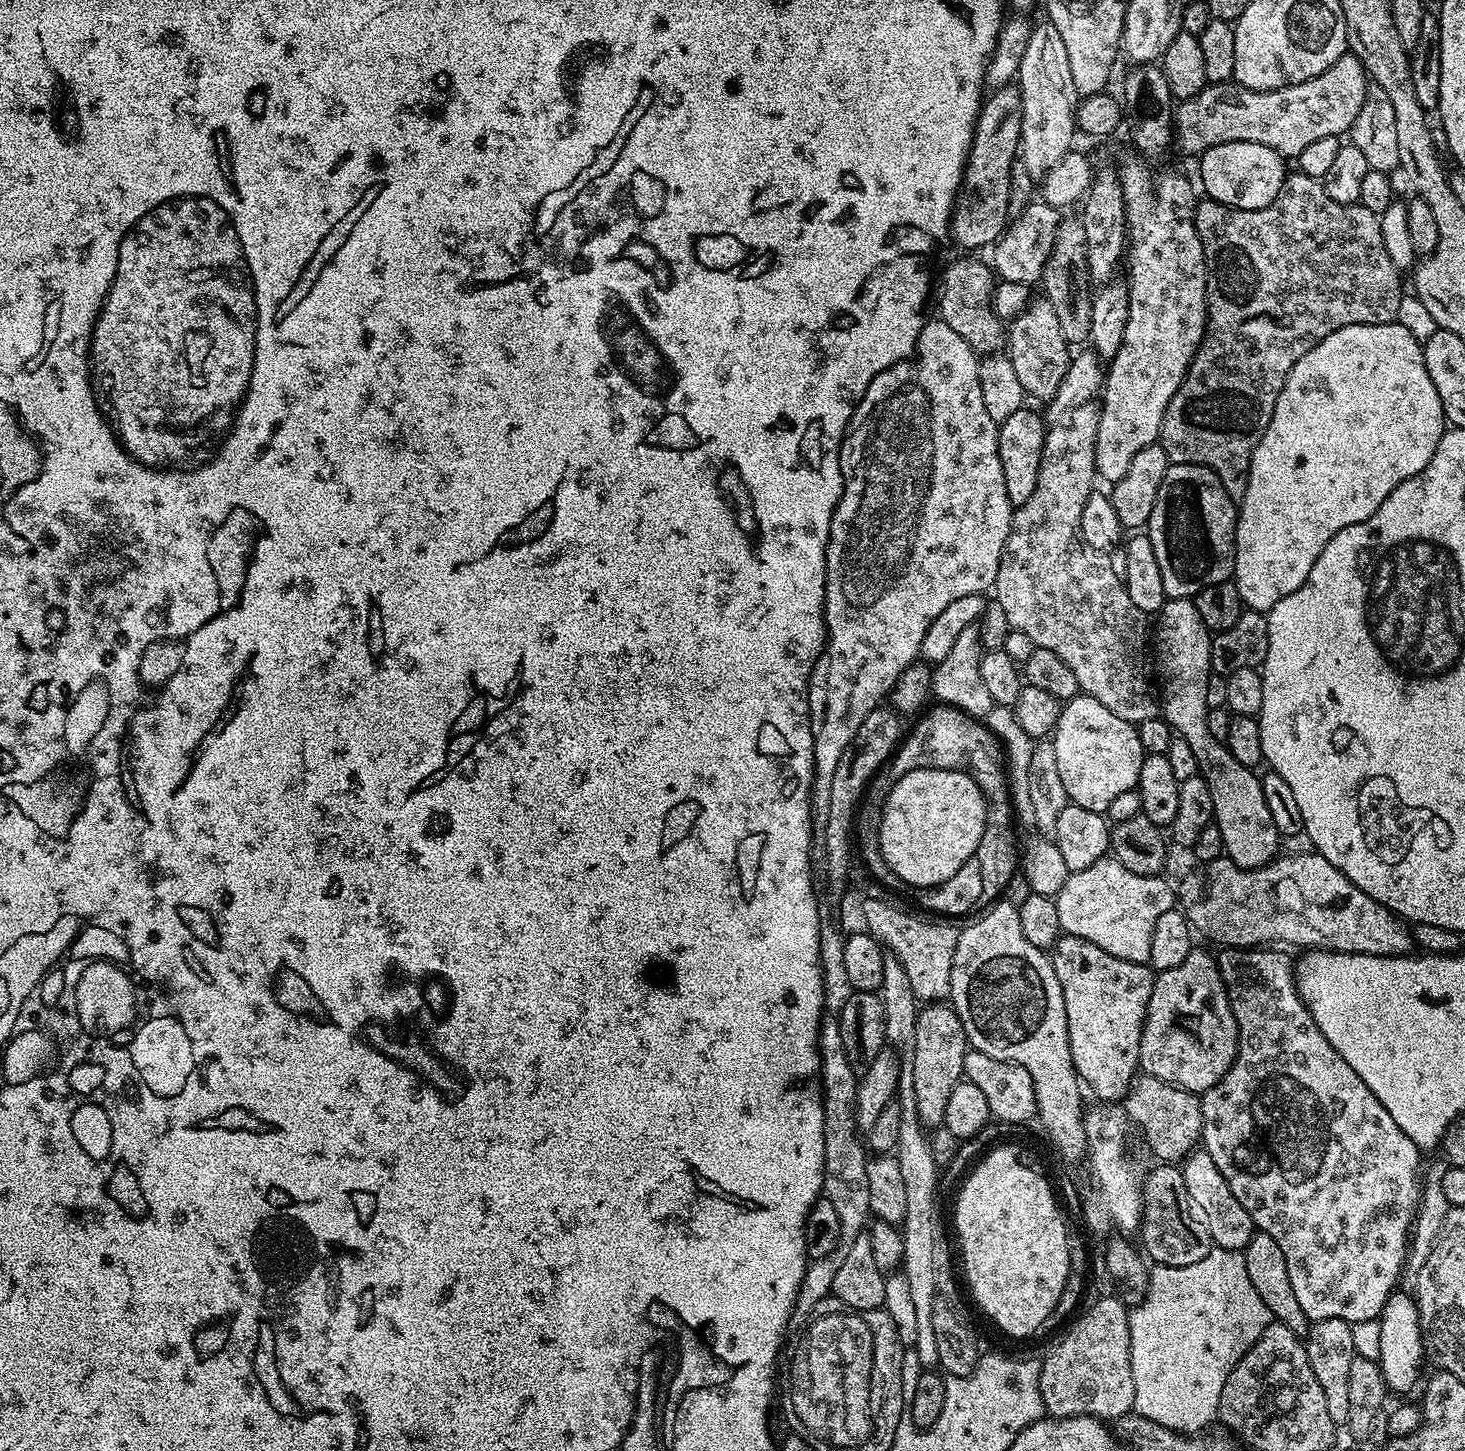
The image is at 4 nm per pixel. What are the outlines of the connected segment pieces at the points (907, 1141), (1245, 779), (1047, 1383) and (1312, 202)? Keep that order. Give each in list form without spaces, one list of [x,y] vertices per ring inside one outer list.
[[[891,954],[883,960],[882,986],[879,998],[883,1002],[885,1039],[895,1047],[904,1046],[899,1053],[899,1086],[896,1103],[902,1114],[899,1126],[898,1142],[894,1154],[901,1167],[902,1182],[906,1187],[906,1214],[902,1231],[904,1234],[904,1262],[902,1271],[910,1287],[913,1297],[914,1311],[917,1316],[917,1337],[912,1350],[918,1354],[919,1364],[923,1369],[930,1370],[938,1366],[938,1346],[935,1345],[934,1326],[930,1326],[933,1304],[936,1301],[938,1276],[945,1269],[944,1261],[948,1258],[948,1240],[944,1224],[938,1210],[936,1200],[936,1184],[940,1170],[936,1167],[934,1158],[930,1155],[928,1134],[918,1118],[915,1101],[913,1050],[916,1018],[920,1009],[919,1001],[911,989],[910,978],[903,969],[900,959]]]
[[[1195,599],[1165,600],[1154,620],[1154,656],[1156,652],[1156,672],[1164,679],[1164,685],[1158,688],[1158,699],[1162,705],[1162,719],[1172,727],[1175,735],[1182,737],[1194,750],[1194,758],[1198,765],[1199,775],[1210,786],[1210,798],[1214,802],[1212,818],[1222,830],[1224,856],[1232,860],[1242,869],[1260,868],[1276,859],[1282,848],[1280,831],[1274,826],[1274,818],[1270,818],[1270,810],[1266,806],[1266,794],[1262,794],[1261,777],[1251,768],[1242,766],[1234,754],[1230,754],[1224,741],[1210,734],[1208,725],[1209,706],[1206,702],[1206,682],[1213,676],[1212,670],[1212,638],[1206,622],[1202,622],[1202,614],[1198,614]]]
[[[1119,1295],[1104,1296],[1084,1313],[1081,1311],[1071,1321],[1072,1329],[1049,1350],[1048,1357],[1040,1364],[1042,1402],[1049,1417],[1097,1416],[1102,1421],[1113,1422],[1133,1411],[1129,1311],[1129,1305]]]
[[[1293,171],[1285,179],[1280,197],[1270,206],[1262,210],[1238,210],[1217,200],[1207,198],[1201,199],[1196,206],[1196,233],[1202,242],[1204,261],[1208,277],[1206,278],[1206,298],[1208,299],[1208,319],[1204,321],[1204,336],[1200,339],[1200,348],[1196,357],[1192,359],[1192,365],[1188,368],[1184,380],[1178,386],[1174,398],[1170,398],[1170,406],[1166,406],[1164,421],[1160,427],[1160,438],[1158,443],[1164,447],[1169,461],[1174,464],[1203,464],[1216,473],[1222,482],[1226,494],[1234,501],[1239,500],[1246,494],[1246,482],[1250,474],[1250,462],[1258,442],[1262,442],[1262,434],[1266,426],[1270,426],[1270,418],[1274,414],[1274,406],[1278,402],[1278,394],[1298,358],[1306,354],[1326,334],[1334,334],[1334,330],[1342,330],[1342,326],[1351,324],[1390,324],[1395,321],[1398,314],[1398,306],[1402,289],[1400,289],[1401,269],[1390,262],[1390,254],[1386,254],[1386,242],[1382,242],[1382,230],[1380,229],[1380,217],[1375,216],[1366,206],[1360,203],[1343,204],[1334,202],[1324,192],[1323,183],[1310,178],[1304,172]]]

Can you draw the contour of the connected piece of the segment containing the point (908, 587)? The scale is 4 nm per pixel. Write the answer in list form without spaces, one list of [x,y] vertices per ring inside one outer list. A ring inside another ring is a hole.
[[[939,318],[929,319],[925,323],[924,328],[920,331],[920,336],[916,340],[916,350],[914,355],[907,359],[901,360],[900,363],[890,366],[886,370],[882,370],[872,379],[870,386],[866,386],[866,394],[858,402],[858,406],[854,410],[854,414],[848,423],[848,430],[844,433],[844,441],[840,447],[840,469],[842,470],[842,478],[844,479],[844,489],[840,495],[838,506],[832,515],[830,522],[830,534],[828,535],[828,545],[826,546],[826,582],[824,583],[824,627],[826,629],[826,664],[828,660],[828,669],[824,672],[824,721],[819,721],[818,731],[815,733],[816,741],[814,742],[814,778],[812,779],[812,814],[817,825],[823,826],[828,817],[830,810],[830,782],[834,782],[834,769],[838,767],[838,761],[842,759],[842,750],[846,750],[846,746],[850,746],[850,738],[854,738],[854,734],[858,734],[858,726],[862,726],[862,722],[866,718],[866,714],[870,714],[874,709],[881,707],[880,700],[889,695],[892,687],[898,682],[898,678],[911,664],[917,663],[920,655],[920,643],[922,638],[926,638],[926,630],[930,630],[930,622],[934,622],[934,618],[938,618],[938,614],[942,614],[942,610],[946,610],[946,606],[950,606],[950,602],[955,602],[958,598],[966,598],[966,594],[984,594],[995,585],[998,578],[998,566],[1002,562],[1002,554],[1004,553],[1004,543],[1012,529],[1013,506],[1010,498],[1006,498],[1006,480],[1002,478],[1002,458],[998,458],[998,426],[994,422],[994,418],[990,418],[990,413],[986,411],[986,402],[982,402],[982,382],[980,381],[980,360],[977,352],[968,345],[966,338],[961,338],[954,330],[950,330],[950,326],[946,326],[946,322]]]

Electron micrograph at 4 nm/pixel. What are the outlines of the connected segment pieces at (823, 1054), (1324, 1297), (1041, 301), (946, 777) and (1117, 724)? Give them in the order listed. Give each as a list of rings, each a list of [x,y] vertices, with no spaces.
[[[825,1014],[820,1017],[820,1090],[824,1097],[824,1187],[822,1189],[823,1199],[829,1200],[834,1205],[834,1211],[838,1213],[838,1230],[836,1249],[826,1258],[812,1260],[808,1267],[804,1269],[804,1277],[798,1286],[796,1301],[792,1307],[792,1313],[788,1319],[789,1337],[796,1338],[807,1328],[809,1321],[814,1314],[814,1306],[818,1302],[829,1299],[832,1296],[834,1286],[834,1274],[838,1274],[838,1269],[842,1267],[842,1262],[846,1262],[846,1254],[850,1254],[850,1246],[854,1246],[854,1238],[865,1235],[870,1223],[872,1211],[870,1210],[870,1178],[866,1178],[866,1166],[869,1157],[866,1153],[865,1145],[862,1143],[861,1133],[856,1126],[856,1086],[858,1074],[854,1066],[850,1066],[850,1058],[846,1058],[846,1046],[842,1043],[842,1026],[839,1015]]]
[[[1236,950],[1225,960],[1222,960],[1222,971],[1224,973],[1224,985],[1228,991],[1230,998],[1230,1006],[1234,1010],[1234,1018],[1238,1026],[1238,1050],[1234,1062],[1230,1066],[1230,1070],[1226,1070],[1226,1074],[1213,1086],[1210,1090],[1206,1090],[1200,1096],[1200,1109],[1202,1110],[1202,1148],[1203,1151],[1210,1154],[1210,1158],[1214,1158],[1218,1170],[1222,1170],[1222,1178],[1226,1178],[1226,1182],[1230,1182],[1230,1190],[1234,1190],[1234,1198],[1238,1198],[1238,1202],[1242,1202],[1242,1206],[1246,1206],[1246,1214],[1250,1214],[1253,1225],[1259,1231],[1270,1234],[1270,1238],[1274,1238],[1274,1242],[1278,1242],[1278,1247],[1282,1249],[1282,1255],[1286,1257],[1286,1271],[1290,1273],[1290,1287],[1294,1290],[1294,1295],[1298,1298],[1298,1303],[1302,1306],[1302,1314],[1306,1314],[1309,1321],[1315,1322],[1322,1318],[1342,1318],[1348,1324],[1353,1325],[1367,1320],[1375,1320],[1379,1317],[1380,1312],[1384,1308],[1388,1297],[1397,1287],[1396,1278],[1400,1272],[1405,1269],[1405,1256],[1409,1250],[1410,1229],[1413,1226],[1413,1219],[1417,1211],[1417,1204],[1420,1202],[1422,1191],[1422,1164],[1420,1166],[1421,1149],[1414,1146],[1414,1142],[1410,1142],[1410,1138],[1406,1138],[1406,1134],[1402,1134],[1402,1130],[1398,1127],[1398,1122],[1394,1122],[1394,1118],[1390,1118],[1390,1110],[1386,1110],[1386,1106],[1382,1106],[1382,1102],[1378,1102],[1378,1098],[1374,1098],[1374,1094],[1370,1094],[1370,1086],[1366,1086],[1366,1082],[1362,1082],[1362,1078],[1358,1078],[1358,1074],[1354,1074],[1353,1068],[1342,1058],[1342,1054],[1338,1054],[1338,1050],[1334,1050],[1334,1046],[1330,1046],[1330,1042],[1326,1042],[1326,1034],[1322,1034],[1322,1030],[1318,1030],[1318,1022],[1314,1022],[1314,1018],[1310,1014],[1310,1010],[1302,1002],[1302,998],[1296,989],[1296,977],[1294,975],[1293,965],[1288,964],[1288,960],[1284,956],[1280,956],[1276,960],[1276,969],[1268,976],[1268,968],[1260,961],[1259,951],[1256,950]]]
[[[1036,298],[1029,303],[1026,310],[1022,310],[1022,314],[1013,316],[1006,328],[1006,355],[1014,366],[1014,371],[1018,374],[1018,382],[1022,382],[1025,393],[1029,397],[1032,396],[1041,402],[1051,400],[1054,394],[1058,394],[1058,386],[1062,386],[1062,378],[1066,378],[1066,370],[1068,369],[1068,361],[1070,359],[1070,343],[1063,336],[1061,323],[1054,314],[1051,302],[1045,298]]]
[[[942,769],[910,770],[890,787],[882,814],[881,852],[901,885],[913,884],[916,890],[933,888],[958,874],[981,851],[985,843],[982,830],[986,826],[986,802],[980,787],[965,772]]]
[[[1078,694],[1072,700],[1063,701],[1051,741],[1054,755],[1058,758],[1058,774],[1062,778],[1062,786],[1066,786],[1066,794],[1071,803],[1104,814],[1118,794],[1135,789],[1146,755],[1136,725],[1126,722],[1126,718],[1118,718],[1118,714],[1113,714],[1111,710],[1106,710],[1106,706],[1098,702],[1098,698]]]

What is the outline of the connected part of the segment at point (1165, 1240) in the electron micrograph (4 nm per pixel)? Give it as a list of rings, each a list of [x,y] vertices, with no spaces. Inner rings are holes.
[[[1160,1162],[1155,1166],[1157,1168],[1146,1172],[1142,1180],[1138,1237],[1143,1255],[1153,1265],[1190,1266],[1190,1262],[1199,1262],[1210,1254],[1214,1247],[1212,1239],[1206,1230],[1206,1222],[1202,1222],[1190,1202],[1190,1194],[1186,1194],[1186,1182],[1182,1182],[1179,1167],[1172,1162]]]

